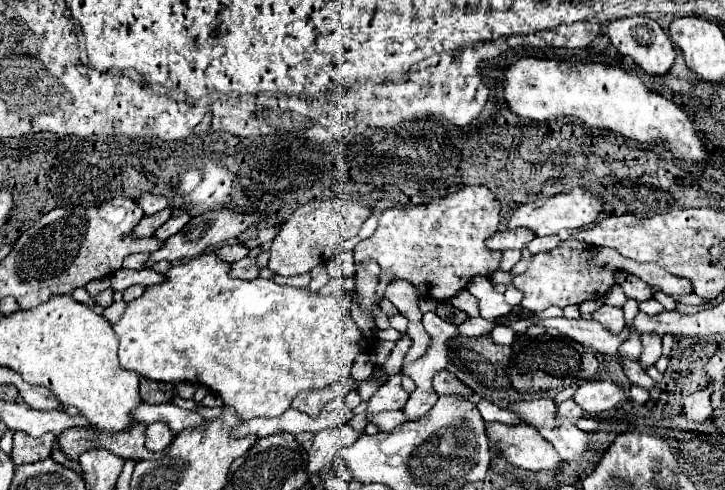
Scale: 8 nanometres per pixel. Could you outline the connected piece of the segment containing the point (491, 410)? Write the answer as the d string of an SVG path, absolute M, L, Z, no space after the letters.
M486 399L480 401L477 407L486 423L500 422L512 426L521 423L521 420L513 412L500 409Z

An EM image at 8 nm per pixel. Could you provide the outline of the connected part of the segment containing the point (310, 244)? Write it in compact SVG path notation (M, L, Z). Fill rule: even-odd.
M310 201L302 207L298 207L290 219L280 227L276 233L272 247L270 247L270 259L268 259L268 269L278 273L278 275L300 275L308 273L320 263L326 263L328 259L334 257L338 251L338 245L354 235L358 235L362 223L370 217L368 207L356 203L356 201Z

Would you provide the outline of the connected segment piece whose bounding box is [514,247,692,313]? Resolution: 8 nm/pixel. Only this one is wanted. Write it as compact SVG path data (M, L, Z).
M556 247L546 253L532 255L530 267L514 277L514 287L524 293L522 307L538 313L552 305L566 307L566 305L578 305L588 299L602 299L610 289L620 287L616 273L626 271L628 275L634 275L650 285L652 293L662 291L670 295L676 303L680 303L680 297L692 293L692 283L688 283L682 277L666 275L662 267L650 265L650 263L636 263L628 257L622 257L616 253L616 249L608 247L586 247L586 249L568 249L568 247Z

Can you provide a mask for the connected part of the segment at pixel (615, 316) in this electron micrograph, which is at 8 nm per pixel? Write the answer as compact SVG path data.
M602 305L598 311L592 313L592 319L604 325L604 329L608 329L610 333L622 333L624 329L624 313L618 307Z

